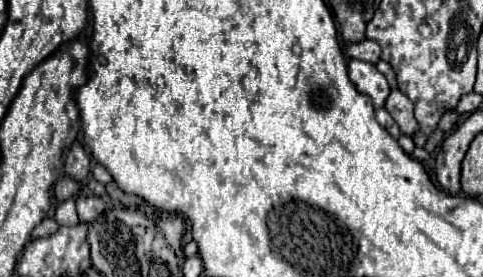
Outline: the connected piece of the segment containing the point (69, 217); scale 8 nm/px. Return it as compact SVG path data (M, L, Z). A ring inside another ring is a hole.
M82 189L78 190L70 200L66 200L64 204L58 206L58 210L56 210L56 214L54 214L54 220L56 220L60 226L74 226L74 224L80 222L80 220L78 220L78 214L76 214L75 204L81 192Z

